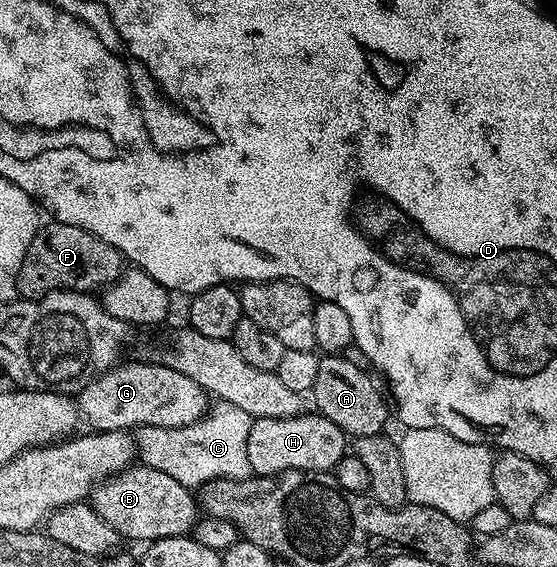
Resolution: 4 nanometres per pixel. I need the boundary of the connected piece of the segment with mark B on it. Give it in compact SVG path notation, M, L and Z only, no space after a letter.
M132 464L120 474L99 483L89 495L89 505L119 533L120 539L132 538L138 544L156 542L169 536L190 535L201 510L188 487L177 484L173 476L142 464Z

